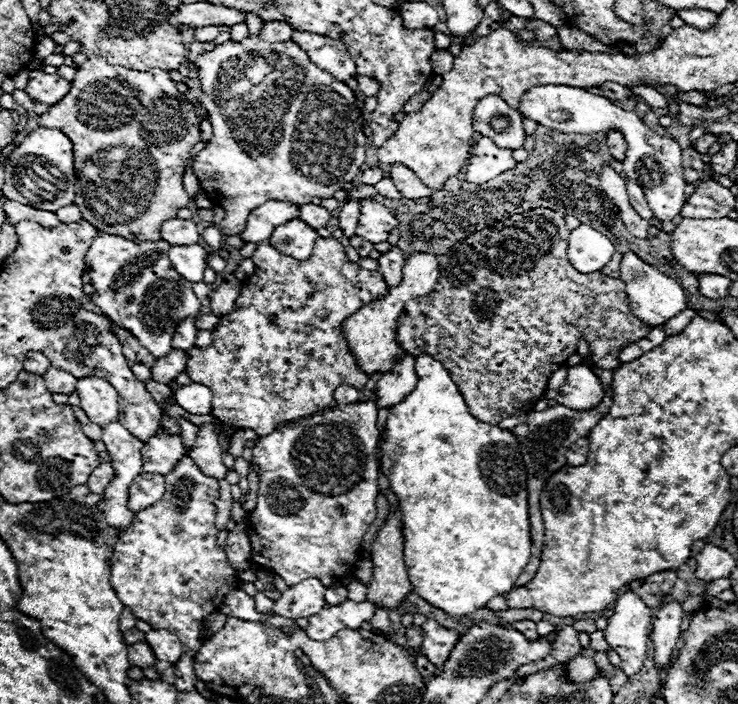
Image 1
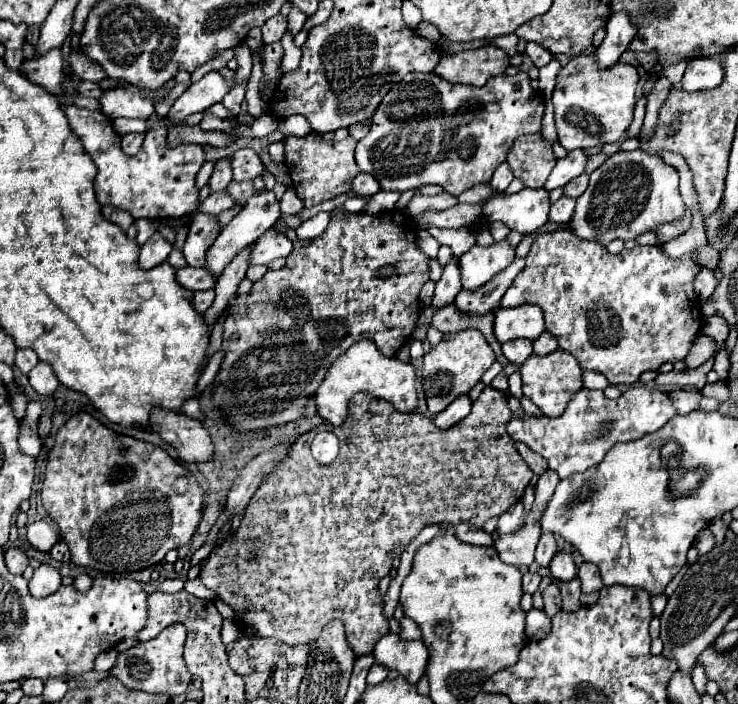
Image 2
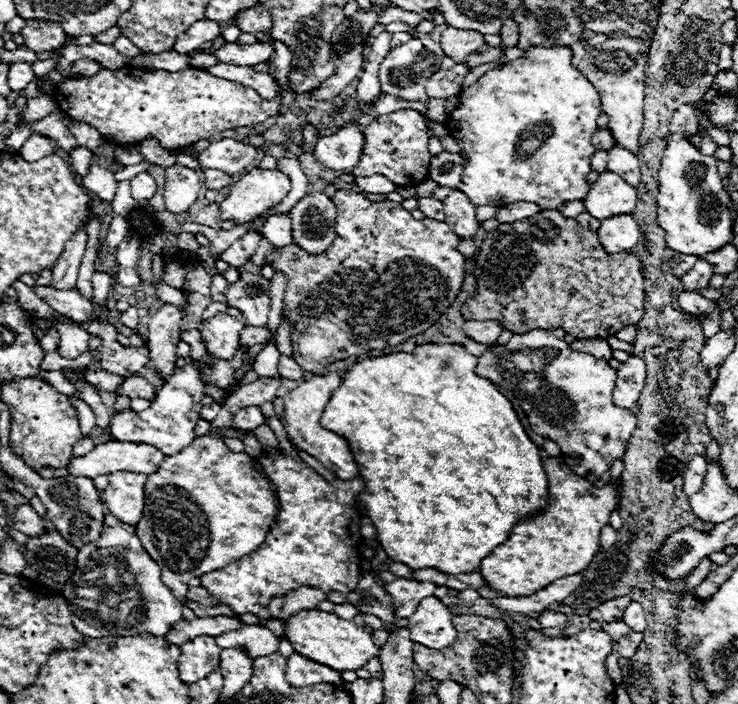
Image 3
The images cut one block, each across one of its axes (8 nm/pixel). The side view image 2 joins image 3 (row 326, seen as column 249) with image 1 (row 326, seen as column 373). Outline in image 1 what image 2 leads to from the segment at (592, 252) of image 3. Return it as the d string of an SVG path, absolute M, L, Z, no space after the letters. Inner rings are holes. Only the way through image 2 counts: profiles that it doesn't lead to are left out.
M536 208L494 222L482 232L454 244L450 252L438 258L440 278L434 292L406 304L396 324L398 344L414 354L428 354L442 362L458 384L470 414L486 424L496 426L502 418L528 414L544 396L548 378L562 368L576 352L580 338L586 338L592 362L602 370L618 366L618 354L626 344L644 338L650 332L628 308L624 282L606 274L580 274L568 260L568 230L562 212Z

